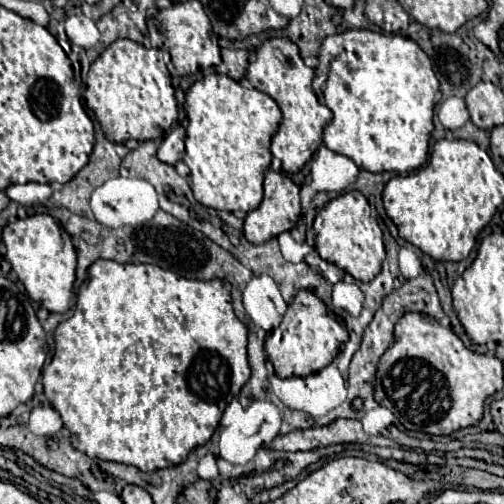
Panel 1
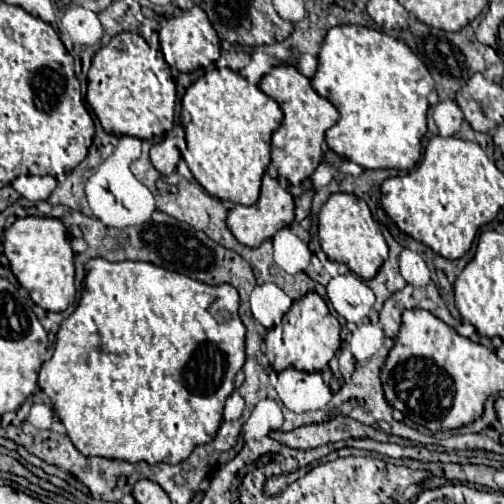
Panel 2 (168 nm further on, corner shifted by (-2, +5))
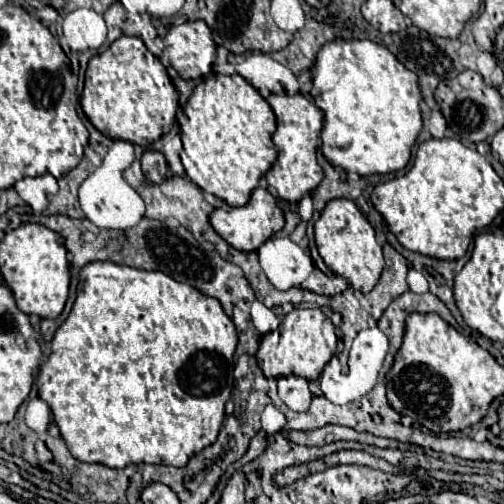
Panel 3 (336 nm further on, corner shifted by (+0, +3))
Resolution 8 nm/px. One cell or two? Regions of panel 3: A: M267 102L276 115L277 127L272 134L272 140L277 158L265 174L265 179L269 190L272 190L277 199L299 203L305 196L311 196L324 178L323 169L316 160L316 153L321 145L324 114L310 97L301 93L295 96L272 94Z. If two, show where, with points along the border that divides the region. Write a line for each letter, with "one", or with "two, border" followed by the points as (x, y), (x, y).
A: one

